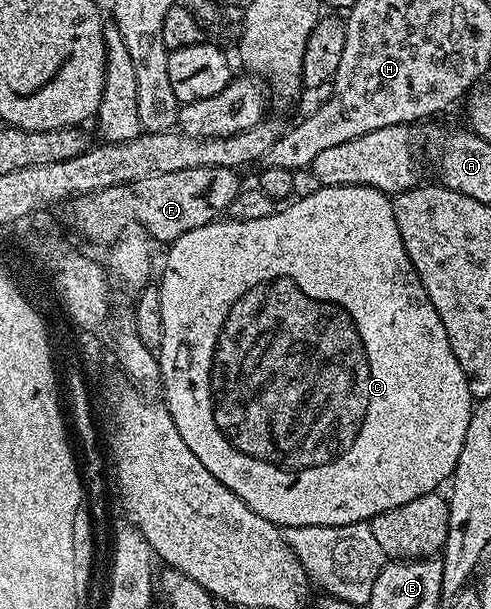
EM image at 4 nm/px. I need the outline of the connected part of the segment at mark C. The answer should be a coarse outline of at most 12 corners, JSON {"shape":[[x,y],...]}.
{"shape":[[387,192],[166,248],[161,396],[276,527],[442,488],[473,396]]}

